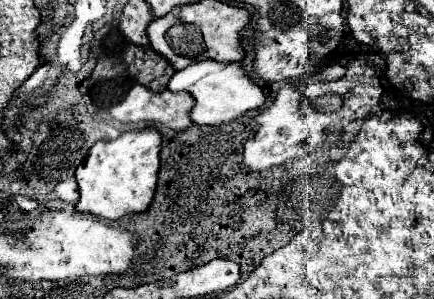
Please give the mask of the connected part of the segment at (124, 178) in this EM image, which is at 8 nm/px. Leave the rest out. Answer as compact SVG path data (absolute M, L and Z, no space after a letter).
M156 128L128 130L114 140L98 140L88 150L84 162L76 168L80 200L76 210L90 212L108 220L116 220L130 212L144 212L154 196L156 176L160 168L162 134Z

